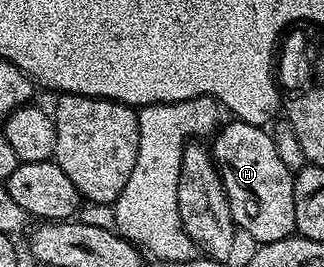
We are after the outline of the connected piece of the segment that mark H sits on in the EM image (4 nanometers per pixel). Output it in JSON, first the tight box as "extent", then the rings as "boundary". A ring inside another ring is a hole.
{"extent":[212,121,296,245],"boundary":[[[230,121],[225,127],[226,124],[213,136],[212,154],[222,173],[237,230],[247,231],[258,245],[291,238],[295,234],[296,209],[292,205],[295,172],[280,161],[273,134],[266,127],[241,121]]]}

